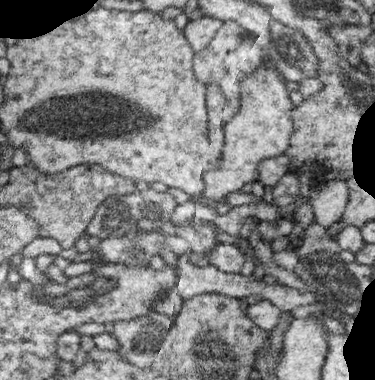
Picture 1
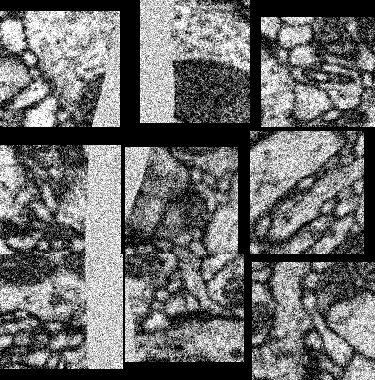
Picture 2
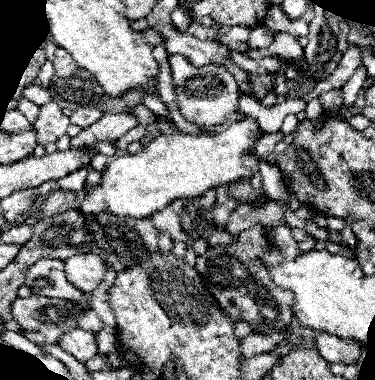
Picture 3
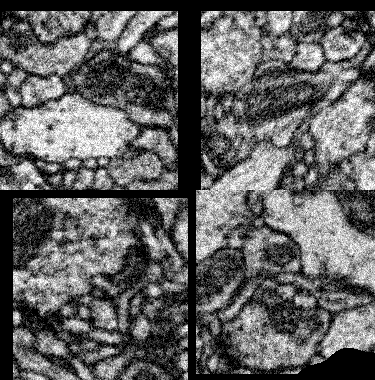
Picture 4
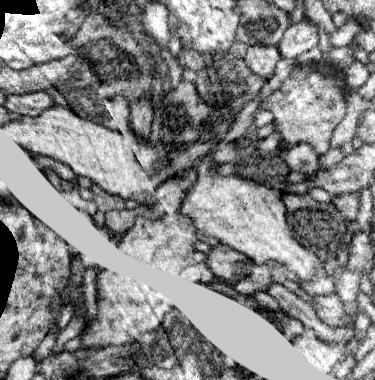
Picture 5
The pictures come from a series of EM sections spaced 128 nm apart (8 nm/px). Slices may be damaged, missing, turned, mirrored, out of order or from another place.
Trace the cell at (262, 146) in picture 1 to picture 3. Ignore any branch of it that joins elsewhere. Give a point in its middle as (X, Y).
(180, 162)

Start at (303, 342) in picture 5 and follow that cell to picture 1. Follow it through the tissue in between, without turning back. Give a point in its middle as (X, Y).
(304, 353)

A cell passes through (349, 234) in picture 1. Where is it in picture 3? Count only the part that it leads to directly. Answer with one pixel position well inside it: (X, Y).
(12, 121)

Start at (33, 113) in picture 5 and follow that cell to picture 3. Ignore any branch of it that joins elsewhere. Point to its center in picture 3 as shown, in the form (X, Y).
(333, 348)

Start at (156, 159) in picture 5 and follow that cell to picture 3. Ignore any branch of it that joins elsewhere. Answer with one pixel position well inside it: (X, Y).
(329, 291)

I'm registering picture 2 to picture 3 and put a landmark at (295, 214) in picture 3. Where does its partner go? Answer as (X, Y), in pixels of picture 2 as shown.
(78, 245)

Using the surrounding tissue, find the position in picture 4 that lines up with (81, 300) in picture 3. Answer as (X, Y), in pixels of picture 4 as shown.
(306, 31)

